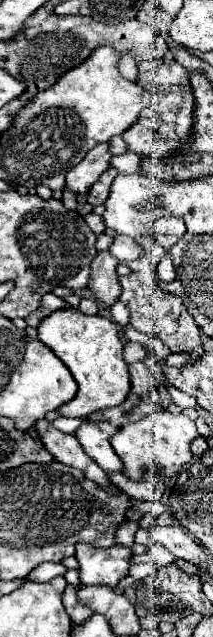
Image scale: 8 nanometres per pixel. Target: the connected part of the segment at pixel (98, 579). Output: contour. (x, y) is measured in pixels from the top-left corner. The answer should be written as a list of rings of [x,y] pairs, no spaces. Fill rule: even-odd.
[[[78,544],[76,558],[80,562],[80,582],[84,586],[116,586],[132,564],[132,550],[124,546],[110,546],[98,550],[94,546]]]

